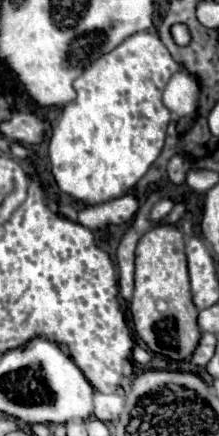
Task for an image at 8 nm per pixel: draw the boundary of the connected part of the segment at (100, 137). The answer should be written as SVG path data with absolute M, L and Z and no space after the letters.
M142 31L128 37L120 47L108 55L102 55L96 59L96 63L90 63L84 69L84 73L74 81L78 95L64 107L52 129L48 147L52 175L62 193L90 205L98 205L110 199L118 199L136 187L136 183L146 175L164 147L166 129L172 115L162 103L162 91L170 77L178 71L180 65L172 59L170 51L154 31Z

